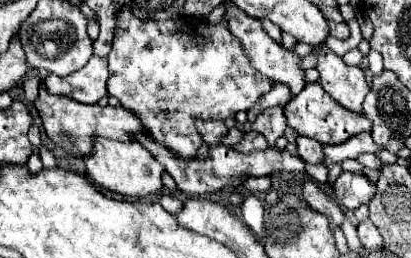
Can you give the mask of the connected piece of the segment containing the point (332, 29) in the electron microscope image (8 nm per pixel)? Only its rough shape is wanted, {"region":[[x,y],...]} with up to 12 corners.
{"region":[[329,21],[329,35],[337,39],[349,37],[347,23]]}

